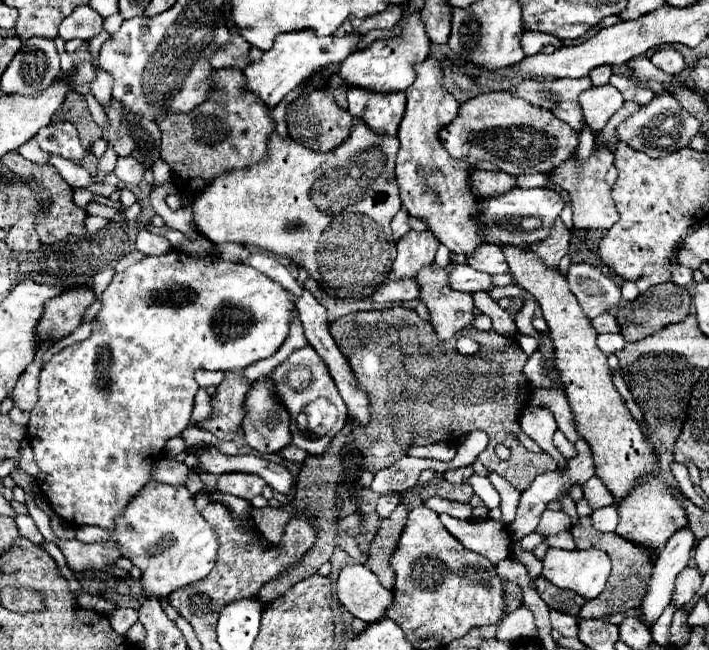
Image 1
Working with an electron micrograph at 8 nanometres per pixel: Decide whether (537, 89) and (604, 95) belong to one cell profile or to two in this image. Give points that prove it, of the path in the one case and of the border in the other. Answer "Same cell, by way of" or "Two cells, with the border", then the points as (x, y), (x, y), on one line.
Two cells, with the border (587, 127), (578, 99), (581, 92), (592, 87)

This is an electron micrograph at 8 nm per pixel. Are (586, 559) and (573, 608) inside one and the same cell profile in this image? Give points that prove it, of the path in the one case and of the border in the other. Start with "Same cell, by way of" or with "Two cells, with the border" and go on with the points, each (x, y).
Two cells, with the border (542, 575), (543, 578), (552, 582), (555, 586), (572, 590), (581, 595), (586, 601)

